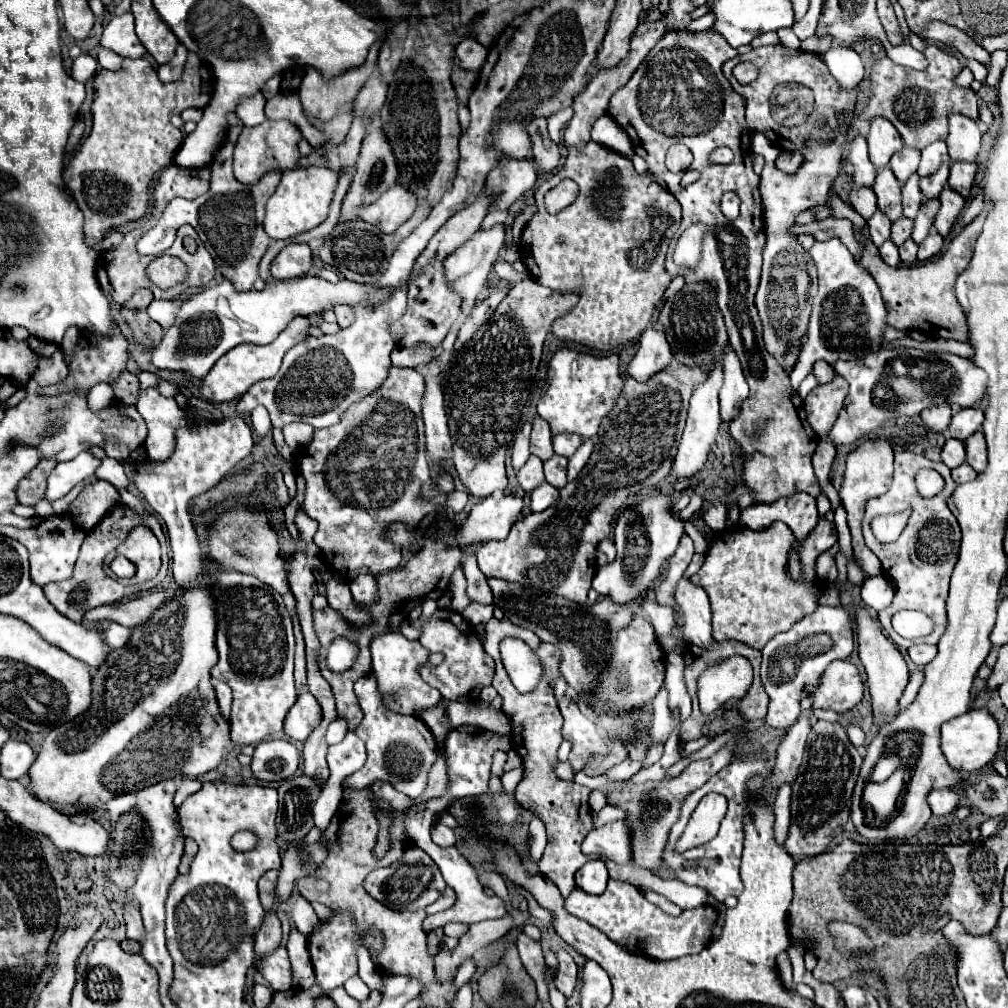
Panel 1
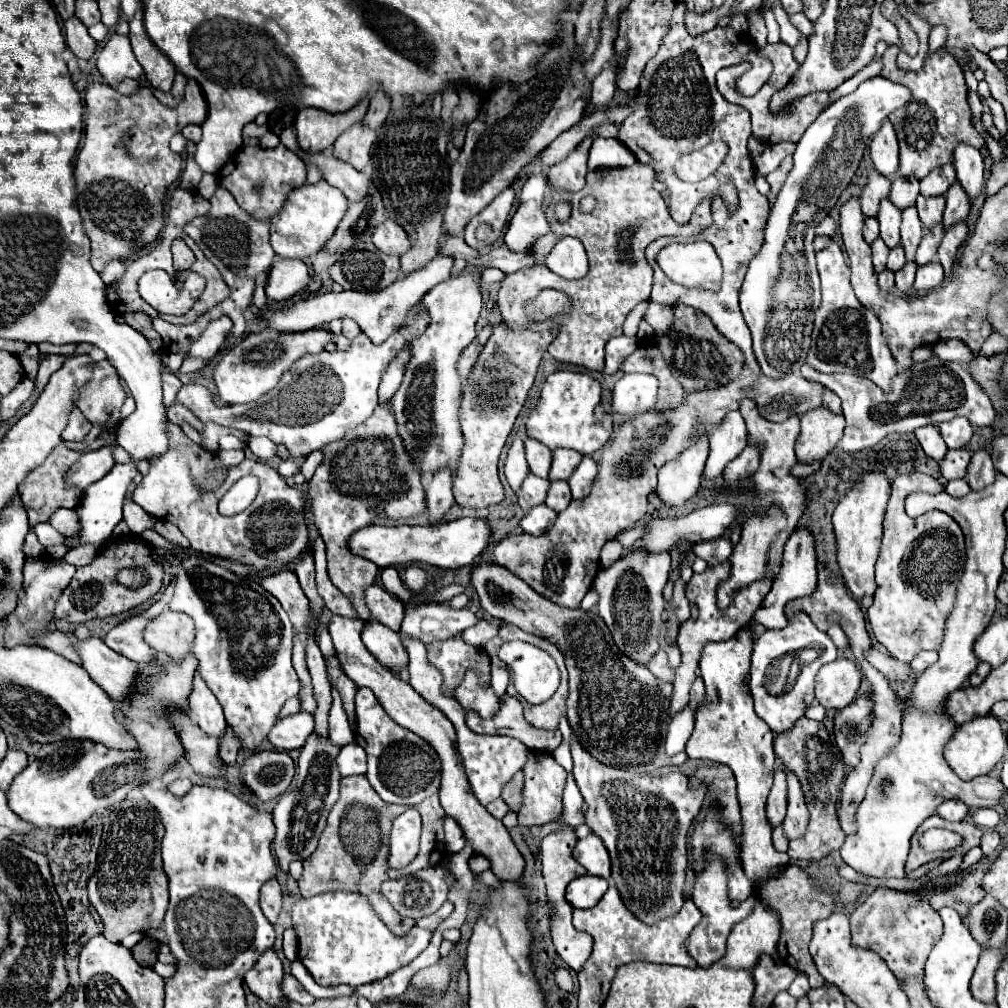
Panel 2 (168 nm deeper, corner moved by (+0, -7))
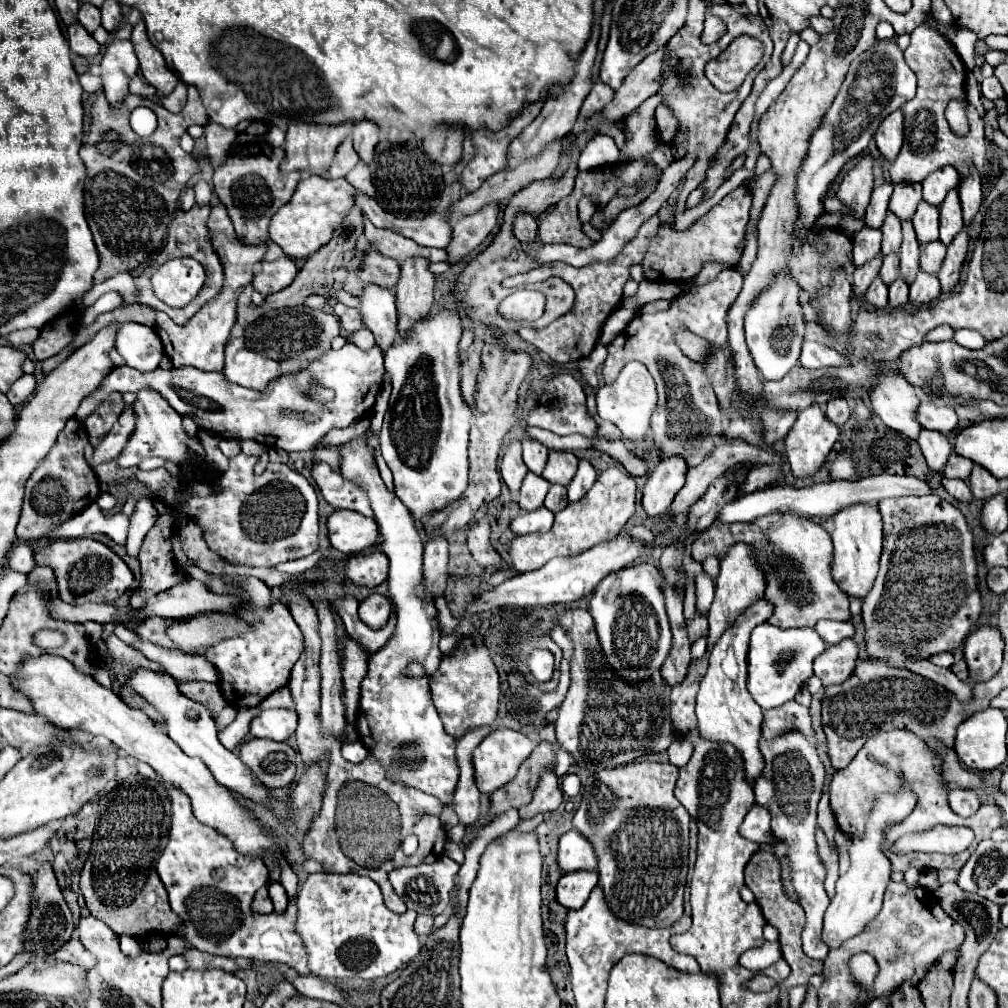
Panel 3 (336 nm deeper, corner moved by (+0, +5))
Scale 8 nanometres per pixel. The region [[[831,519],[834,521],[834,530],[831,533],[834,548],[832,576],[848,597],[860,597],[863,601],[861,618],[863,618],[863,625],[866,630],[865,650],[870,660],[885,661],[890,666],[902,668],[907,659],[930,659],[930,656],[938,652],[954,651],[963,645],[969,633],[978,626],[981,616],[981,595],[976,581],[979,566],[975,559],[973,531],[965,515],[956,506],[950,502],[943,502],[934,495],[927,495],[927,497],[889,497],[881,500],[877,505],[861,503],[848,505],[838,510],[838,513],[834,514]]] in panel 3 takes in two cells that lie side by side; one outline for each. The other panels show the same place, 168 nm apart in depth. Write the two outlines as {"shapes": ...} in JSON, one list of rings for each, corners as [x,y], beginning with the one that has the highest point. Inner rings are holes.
{"shapes":[[[[934,495],[927,497],[889,497],[881,500],[877,504],[880,513],[882,513],[883,521],[883,550],[879,560],[879,572],[876,576],[874,584],[869,590],[866,597],[862,599],[861,618],[865,626],[865,650],[870,660],[885,661],[890,666],[898,668],[903,667],[903,663],[907,659],[930,659],[930,656],[944,651],[954,651],[963,645],[966,637],[978,626],[979,617],[981,616],[981,595],[978,590],[976,574],[978,564],[975,559],[976,552],[973,545],[973,531],[962,512],[956,506],[941,500]]],[[[876,504],[848,505],[834,514],[834,530],[831,539],[834,548],[832,576],[848,597],[864,599],[879,572],[879,560],[883,550],[882,513]]]]}

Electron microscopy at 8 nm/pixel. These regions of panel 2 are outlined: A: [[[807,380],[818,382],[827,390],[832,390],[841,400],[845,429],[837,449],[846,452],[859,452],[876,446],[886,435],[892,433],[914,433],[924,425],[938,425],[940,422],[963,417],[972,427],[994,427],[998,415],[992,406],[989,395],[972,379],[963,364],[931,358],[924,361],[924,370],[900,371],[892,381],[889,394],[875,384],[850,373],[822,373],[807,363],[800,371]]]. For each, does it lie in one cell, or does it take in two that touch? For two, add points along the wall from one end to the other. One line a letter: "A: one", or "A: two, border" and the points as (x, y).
A: one

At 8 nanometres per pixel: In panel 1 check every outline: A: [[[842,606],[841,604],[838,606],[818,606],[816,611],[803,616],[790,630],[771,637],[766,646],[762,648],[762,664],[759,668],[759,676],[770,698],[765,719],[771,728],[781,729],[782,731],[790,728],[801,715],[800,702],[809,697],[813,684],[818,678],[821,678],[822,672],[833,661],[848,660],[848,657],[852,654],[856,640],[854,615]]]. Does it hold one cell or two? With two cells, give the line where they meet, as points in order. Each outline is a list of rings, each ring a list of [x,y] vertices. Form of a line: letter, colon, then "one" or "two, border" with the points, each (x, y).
A: one

